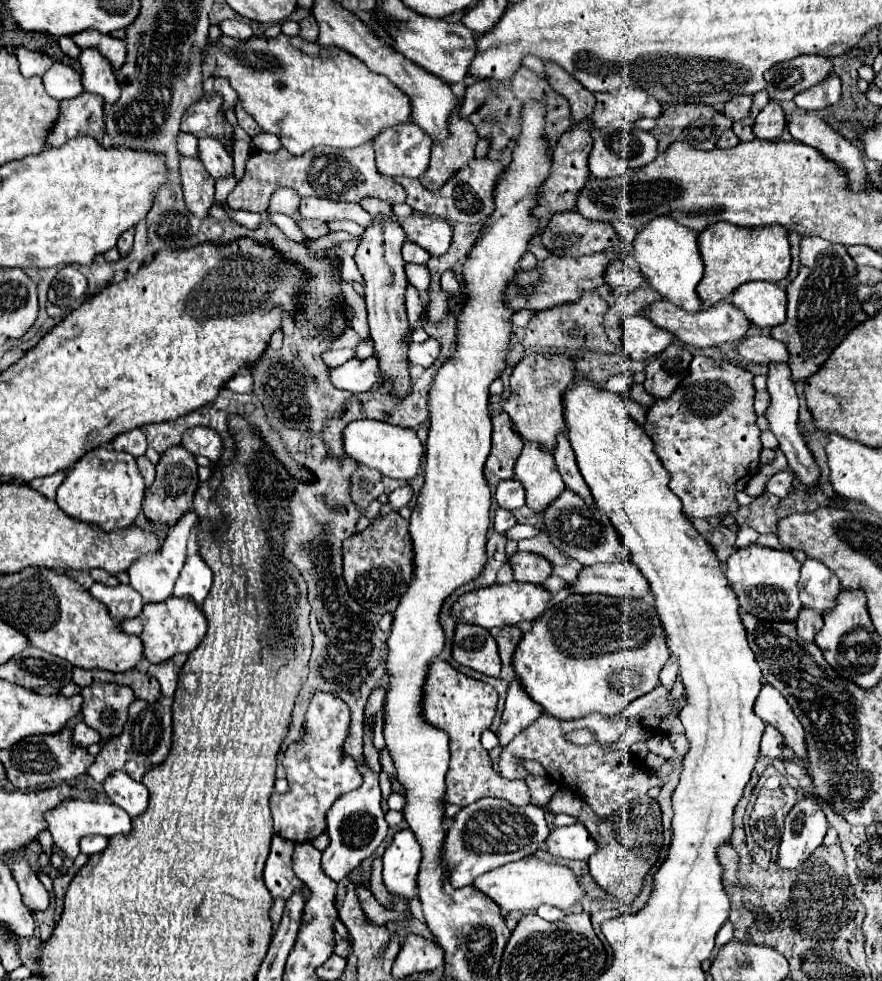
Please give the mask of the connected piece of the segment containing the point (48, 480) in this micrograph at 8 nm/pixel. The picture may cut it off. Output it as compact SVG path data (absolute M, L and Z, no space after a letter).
M56 472L52 476L44 476L44 478L38 478L34 482L28 482L28 486L38 490L40 494L44 494L48 500L54 500L56 498L56 490L64 482L64 478L66 478L66 472Z

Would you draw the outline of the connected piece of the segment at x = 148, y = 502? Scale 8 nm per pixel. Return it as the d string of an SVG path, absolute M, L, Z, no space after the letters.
M174 446L160 456L160 462L156 466L156 480L146 490L146 498L142 504L146 518L154 524L156 530L168 530L170 526L174 526L178 522L178 518L182 518L186 512L192 510L194 492L200 484L196 468L198 466L194 462L194 456L182 446Z

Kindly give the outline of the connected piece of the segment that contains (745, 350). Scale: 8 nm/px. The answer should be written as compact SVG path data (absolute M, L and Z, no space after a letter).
M770 336L744 338L736 346L736 354L742 356L746 362L756 362L756 364L770 364L770 362L786 362L788 360L788 350L784 348L784 342L778 342Z

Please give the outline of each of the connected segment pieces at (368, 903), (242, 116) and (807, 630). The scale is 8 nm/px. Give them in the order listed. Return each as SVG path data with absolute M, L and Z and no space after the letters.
M358 888L358 898L360 898L360 902L362 902L362 908L364 908L366 916L368 916L372 922L376 922L376 924L386 924L386 922L390 922L390 920L398 920L398 912L392 912L392 910L382 908L382 906L374 900L374 896L370 894L368 888Z
M236 106L236 118L238 118L238 124L240 124L250 136L254 136L254 134L260 132L260 126L254 122L254 118L252 118L250 114L246 114L240 106Z
M802 608L796 620L796 628L800 632L800 638L806 642L814 642L814 636L822 630L822 614L816 614L810 608Z

